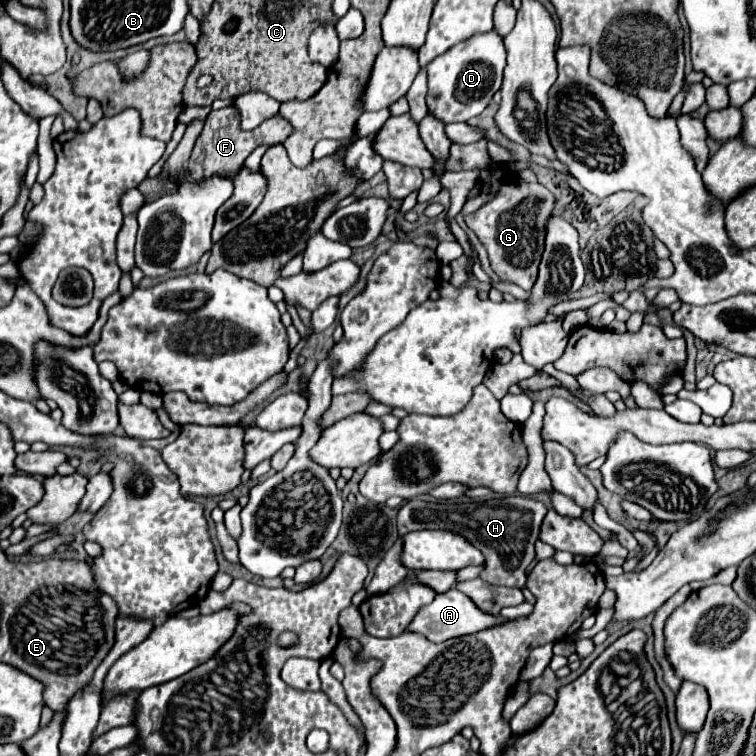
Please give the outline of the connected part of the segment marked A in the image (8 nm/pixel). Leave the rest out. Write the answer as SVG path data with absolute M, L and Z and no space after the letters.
M450 589L450 591L442 593L442 595L436 595L436 599L432 603L422 607L422 611L418 611L418 615L414 615L414 619L410 621L410 627L406 627L406 631L420 633L430 641L440 643L440 641L448 641L452 637L462 637L462 635L470 635L470 633L488 629L488 627L498 625L502 621L504 619L480 611L464 593L460 593L456 589Z

